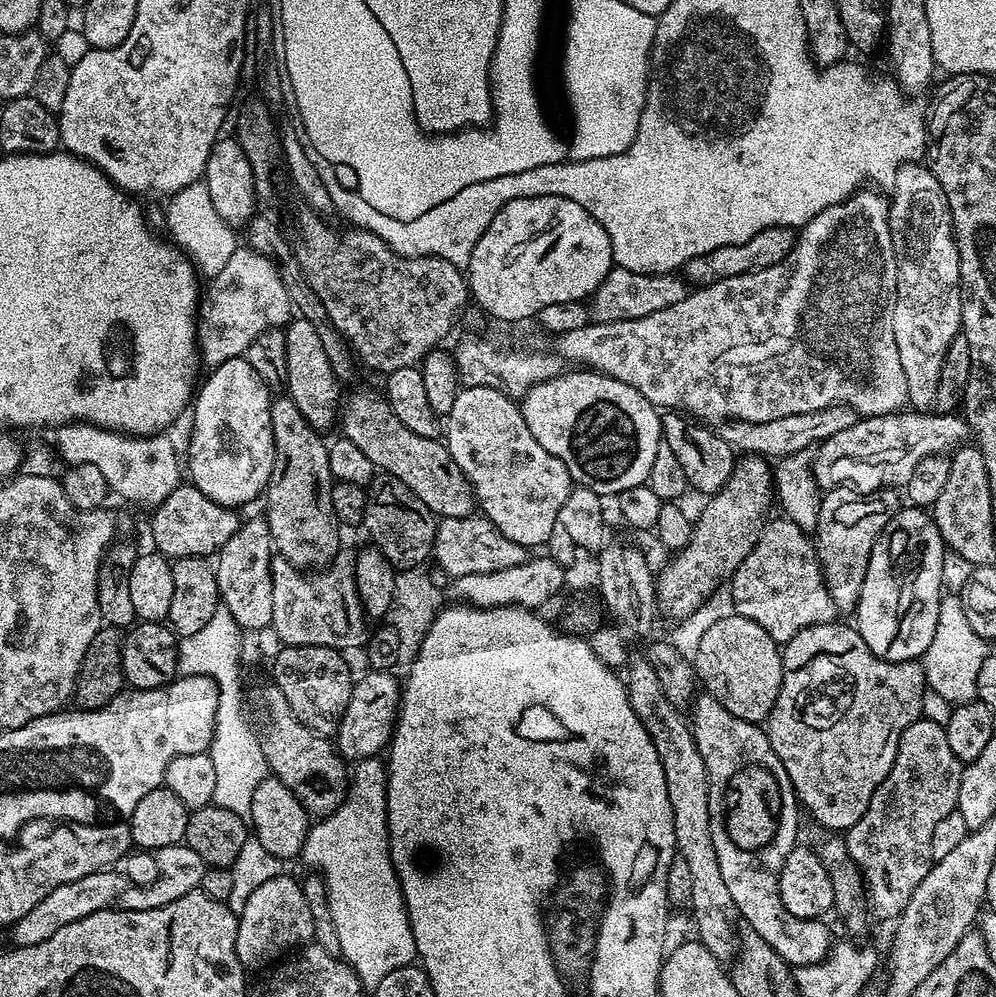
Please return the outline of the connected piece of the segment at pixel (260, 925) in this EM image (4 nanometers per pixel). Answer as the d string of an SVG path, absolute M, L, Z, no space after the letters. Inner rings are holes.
M287 874L270 878L270 882L258 886L246 906L238 913L236 922L236 953L245 970L271 965L275 956L283 957L287 948L299 949L307 945L314 937L314 917L310 914L310 905L306 902L303 883L299 879L291 880Z

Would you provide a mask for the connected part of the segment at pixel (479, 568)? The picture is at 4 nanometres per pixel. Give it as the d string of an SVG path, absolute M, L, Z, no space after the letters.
M473 514L462 518L442 518L437 523L432 556L439 566L450 574L449 577L455 578L518 566L530 558L530 552L520 543L507 538L482 514Z

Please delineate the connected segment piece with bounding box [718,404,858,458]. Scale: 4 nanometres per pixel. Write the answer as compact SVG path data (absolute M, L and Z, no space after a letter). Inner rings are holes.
M835 404L834 406L826 406L822 410L810 410L806 414L786 414L786 418L774 418L770 422L730 420L721 423L718 431L721 438L737 454L783 458L790 454L815 449L824 440L833 438L838 431L853 426L857 419L858 413L856 409L849 408L847 404Z

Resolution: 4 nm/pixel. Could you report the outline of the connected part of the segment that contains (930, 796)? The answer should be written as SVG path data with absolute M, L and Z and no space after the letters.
M921 718L902 730L890 774L874 790L866 814L846 833L849 857L860 870L866 885L866 903L875 919L877 916L880 920L895 921L914 890L918 890L918 882L932 868L930 842L934 826L946 814L957 811L961 771L960 759L950 750L945 725Z

